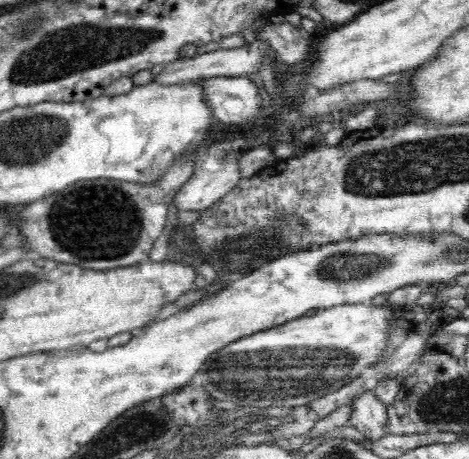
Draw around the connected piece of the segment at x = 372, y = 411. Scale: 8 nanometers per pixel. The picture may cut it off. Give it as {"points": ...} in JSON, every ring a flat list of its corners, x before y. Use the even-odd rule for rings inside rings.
{"points":[[375,390,363,391,363,395,354,397,350,404,353,410,348,425,374,442,386,436,387,407,376,396]]}

